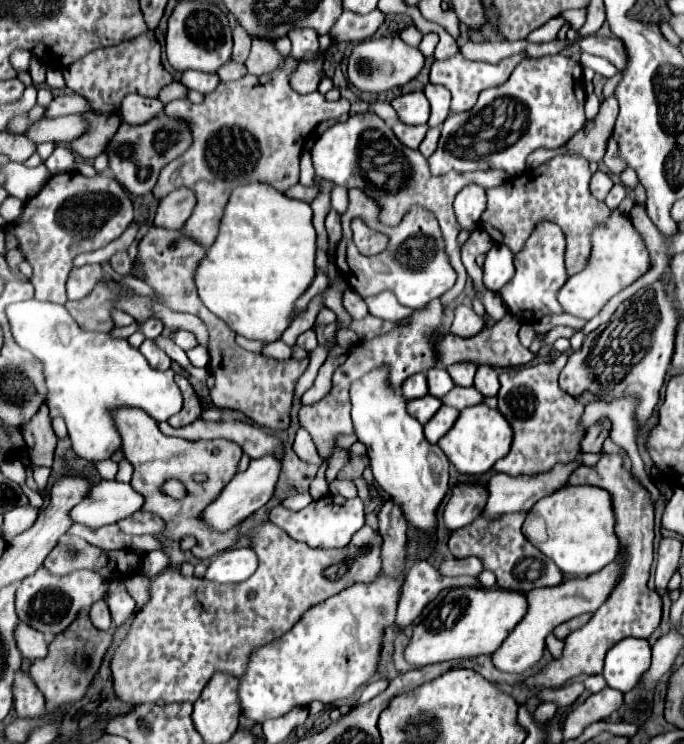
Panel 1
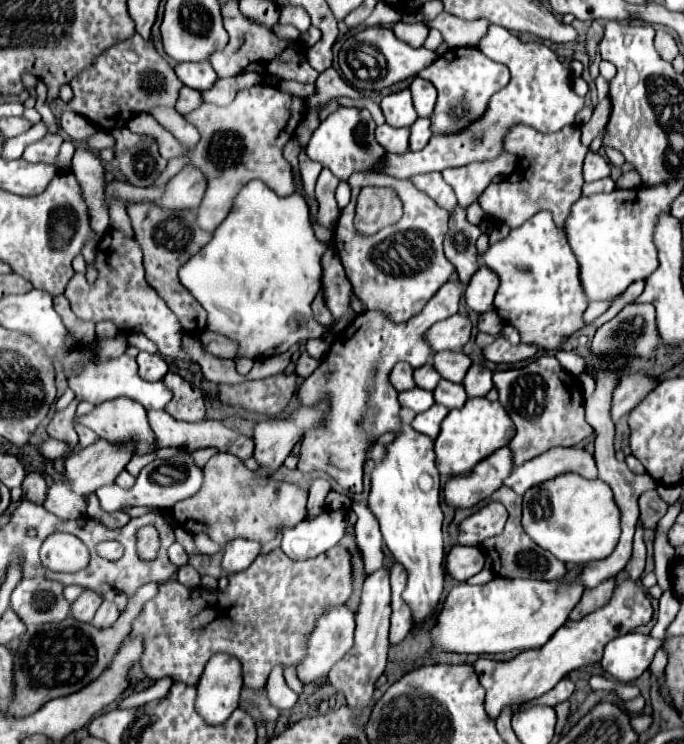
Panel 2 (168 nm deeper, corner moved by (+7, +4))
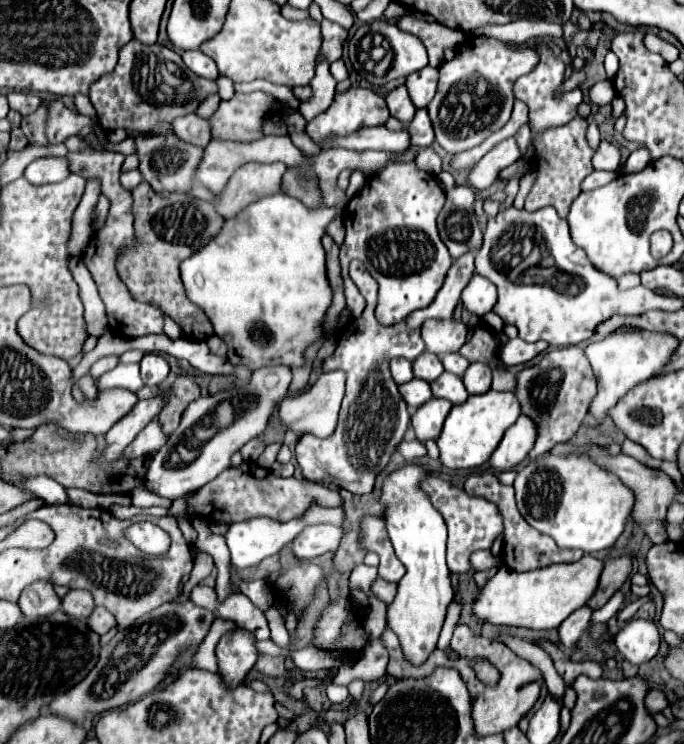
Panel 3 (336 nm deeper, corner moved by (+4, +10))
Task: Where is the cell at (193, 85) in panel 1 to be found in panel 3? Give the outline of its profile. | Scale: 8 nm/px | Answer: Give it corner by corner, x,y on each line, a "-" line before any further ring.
200,50
182,52
182,60
196,76
202,76
202,78
208,78
208,80
216,80
218,78
216,62
210,56
206,56
204,52
200,52

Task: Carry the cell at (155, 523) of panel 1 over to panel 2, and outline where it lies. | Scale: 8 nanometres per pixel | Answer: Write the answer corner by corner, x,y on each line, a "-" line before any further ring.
89,510
89,516
99,520
105,526
111,528
121,528
125,522
129,522
129,516
123,512
105,512
105,510

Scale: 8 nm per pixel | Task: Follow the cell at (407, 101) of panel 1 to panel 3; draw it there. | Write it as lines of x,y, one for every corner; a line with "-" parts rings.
406,86
394,88
394,90
386,96
386,104
388,104
390,116
398,118
402,124
412,122
412,118
414,118
414,114
416,114
416,106
412,104

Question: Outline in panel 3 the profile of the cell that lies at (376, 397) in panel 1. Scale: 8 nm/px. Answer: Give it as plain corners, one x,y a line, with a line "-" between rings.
406,464
386,476
382,484
382,518
396,556
406,566
406,574
398,584
398,594
388,606
388,626
400,638
402,652
412,664
422,664
436,648
448,604
454,598
450,570
446,566
446,524
422,488
428,474
428,466

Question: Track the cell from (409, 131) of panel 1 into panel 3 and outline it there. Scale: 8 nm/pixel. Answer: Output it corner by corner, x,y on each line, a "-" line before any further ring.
386,126
360,128
346,138
338,138
332,148
348,150
386,150
386,152
404,152
410,146
408,130
388,130

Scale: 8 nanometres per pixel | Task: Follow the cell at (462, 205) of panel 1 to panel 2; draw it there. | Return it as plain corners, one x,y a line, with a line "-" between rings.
499,154
493,160
473,162
461,168
449,168
443,172
443,178
445,182
449,182
449,186
453,186
459,204
467,208
471,202
479,198
479,194
491,184
495,176
501,176
503,172
511,174
515,168
517,168
517,156

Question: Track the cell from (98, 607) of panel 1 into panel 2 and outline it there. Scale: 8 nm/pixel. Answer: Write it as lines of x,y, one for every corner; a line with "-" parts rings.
83,592
73,604
71,604
71,616
79,622
91,622
97,608
101,606
101,596
95,592

